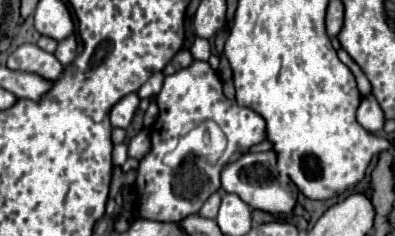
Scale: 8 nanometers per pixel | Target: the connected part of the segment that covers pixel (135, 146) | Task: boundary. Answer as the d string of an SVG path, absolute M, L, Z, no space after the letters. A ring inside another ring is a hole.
M141 130L141 132L129 142L129 156L135 158L135 160L141 160L149 150L151 150L149 132L147 132L147 130Z

